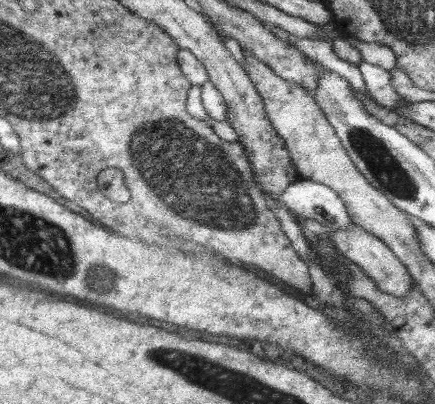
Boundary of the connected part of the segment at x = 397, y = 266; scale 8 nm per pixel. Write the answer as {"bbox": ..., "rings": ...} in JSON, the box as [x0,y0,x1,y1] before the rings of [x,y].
{"bbox":[329,224,413,298],"rings":[[[353,224],[351,228],[337,228],[329,230],[331,242],[339,253],[348,260],[357,264],[376,284],[377,287],[386,294],[399,296],[402,298],[409,294],[413,287],[413,278],[402,264],[399,258],[376,236],[370,234],[365,228]]]}

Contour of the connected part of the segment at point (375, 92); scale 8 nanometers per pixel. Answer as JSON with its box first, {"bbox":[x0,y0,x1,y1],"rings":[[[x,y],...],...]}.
{"bbox":[359,61,405,113],"rings":[[[366,61],[361,62],[359,69],[364,77],[365,88],[367,88],[369,96],[380,106],[396,113],[399,104],[405,100],[395,91],[394,87],[386,82],[388,79],[387,72]]]}

